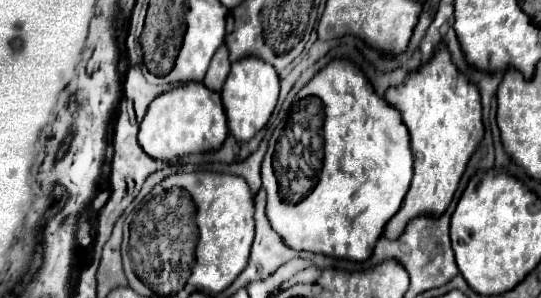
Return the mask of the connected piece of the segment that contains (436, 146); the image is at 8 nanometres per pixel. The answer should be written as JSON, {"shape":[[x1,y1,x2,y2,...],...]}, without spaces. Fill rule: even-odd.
{"shape":[[439,46,435,58,431,58,427,66,419,68,415,74,409,74,403,86,389,88,385,100,401,112,415,156,415,176,411,188,399,214,395,214,395,218,387,224,385,232,389,240,395,240,405,232,413,218,423,214,439,218,449,208,467,170,467,162,483,140,485,128,481,120,479,90,453,66,451,54,447,54,445,46]]}

